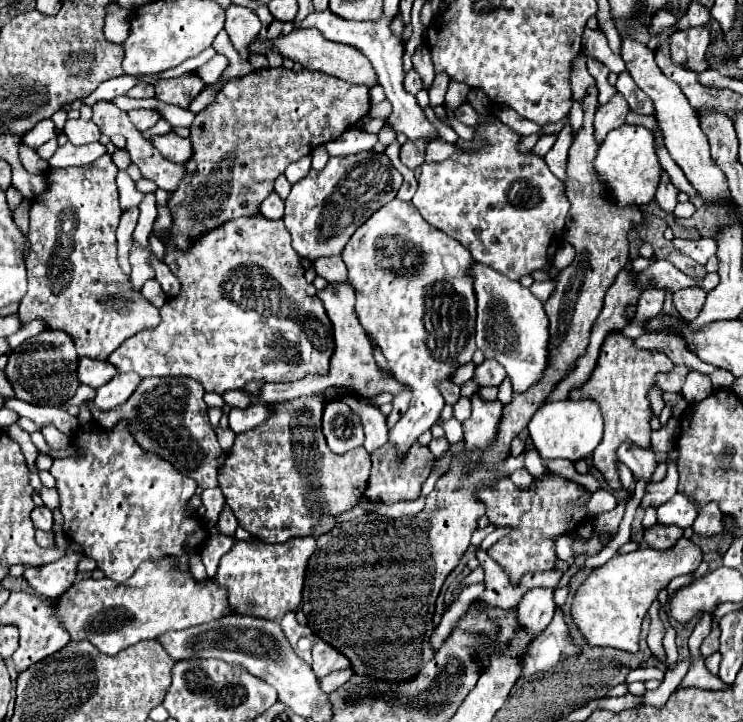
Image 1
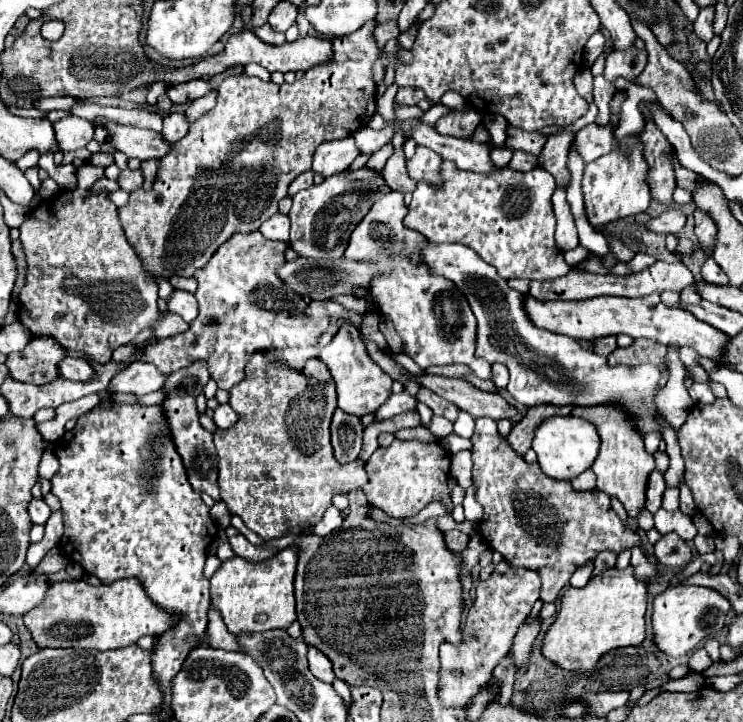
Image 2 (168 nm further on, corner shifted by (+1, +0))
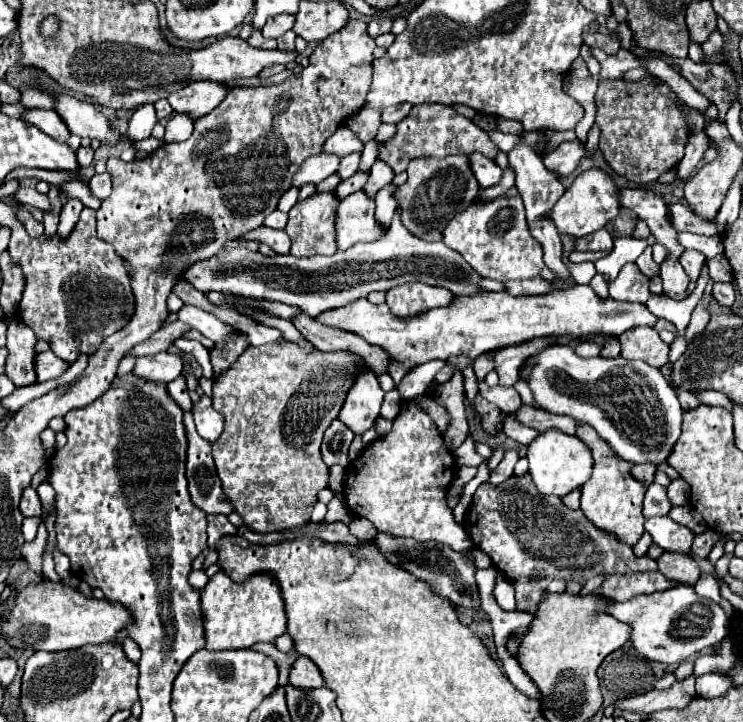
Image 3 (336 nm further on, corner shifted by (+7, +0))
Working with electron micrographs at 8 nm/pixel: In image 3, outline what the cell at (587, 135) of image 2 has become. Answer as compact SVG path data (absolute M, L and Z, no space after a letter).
M576 139L576 141L562 143L554 151L546 153L544 165L550 173L560 175L560 177L568 177L576 171L582 157L584 157L584 145Z

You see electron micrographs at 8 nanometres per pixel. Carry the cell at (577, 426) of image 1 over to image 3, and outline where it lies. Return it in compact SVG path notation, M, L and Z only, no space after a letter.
M548 429L540 433L528 445L528 461L530 461L530 475L536 489L544 495L558 495L564 497L570 491L582 487L588 477L592 475L592 455L588 447L574 435L566 435L558 429Z

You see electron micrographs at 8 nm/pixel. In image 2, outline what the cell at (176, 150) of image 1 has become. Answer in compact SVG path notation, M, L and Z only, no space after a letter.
M96 119L94 123L102 123L108 129L108 135L112 135L112 137L106 141L112 147L116 147L122 153L126 153L128 157L136 157L140 161L148 161L148 159L158 161L172 147L172 143L168 143L156 131L138 129L138 127L124 127L114 121L108 121L108 119Z

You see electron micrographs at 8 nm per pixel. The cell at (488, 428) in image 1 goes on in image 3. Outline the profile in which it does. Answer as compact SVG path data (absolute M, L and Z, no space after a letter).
M510 477L500 487L482 483L466 513L464 527L476 549L490 555L492 565L516 587L516 609L534 609L552 579L586 581L596 575L658 571L650 557L636 557L632 547L596 529L582 511L568 509L560 497L536 491L532 477Z

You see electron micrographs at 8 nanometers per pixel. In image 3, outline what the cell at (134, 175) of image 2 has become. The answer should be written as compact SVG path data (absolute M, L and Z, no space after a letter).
M102 173L102 175L94 175L90 181L88 181L88 187L90 187L90 193L96 197L96 199L106 199L112 191L112 181L110 181L110 175L108 173Z

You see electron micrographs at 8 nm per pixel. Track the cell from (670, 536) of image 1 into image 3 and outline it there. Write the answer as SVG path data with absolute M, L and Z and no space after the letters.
M664 553L658 559L658 569L670 581L676 581L680 585L690 585L690 587L700 577L698 563L690 555L682 555L682 553Z

